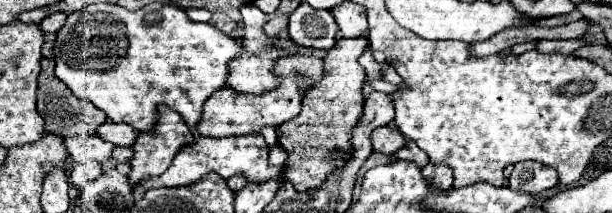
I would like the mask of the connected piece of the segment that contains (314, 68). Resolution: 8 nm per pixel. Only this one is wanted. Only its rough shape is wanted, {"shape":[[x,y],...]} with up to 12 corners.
{"shape":[[280,56],[278,90],[216,90],[198,132],[260,134],[300,114],[304,86],[322,80],[322,60]]}

